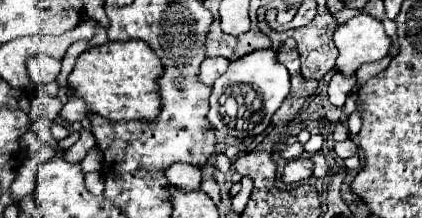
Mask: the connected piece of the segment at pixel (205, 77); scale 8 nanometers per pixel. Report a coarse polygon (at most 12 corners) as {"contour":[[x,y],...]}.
{"contour":[[223,56],[205,58],[199,80],[211,86],[229,66]]}

